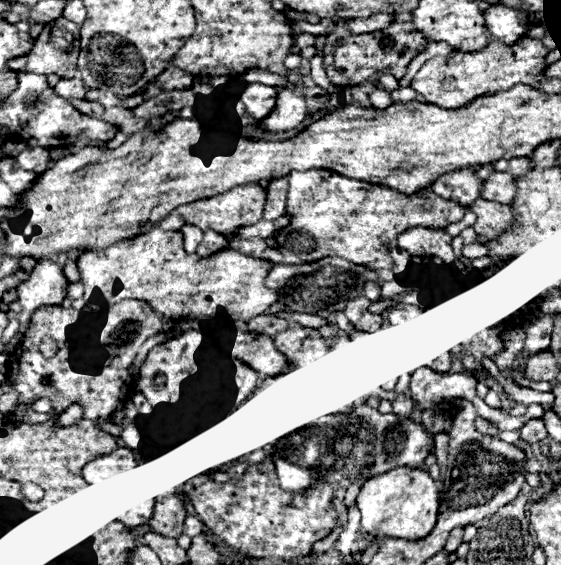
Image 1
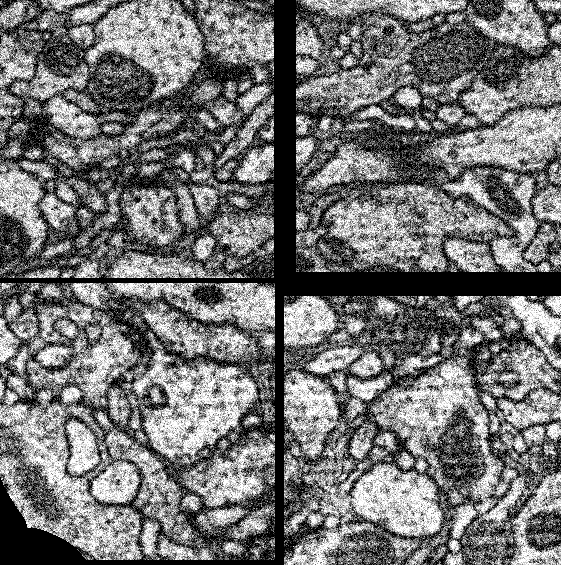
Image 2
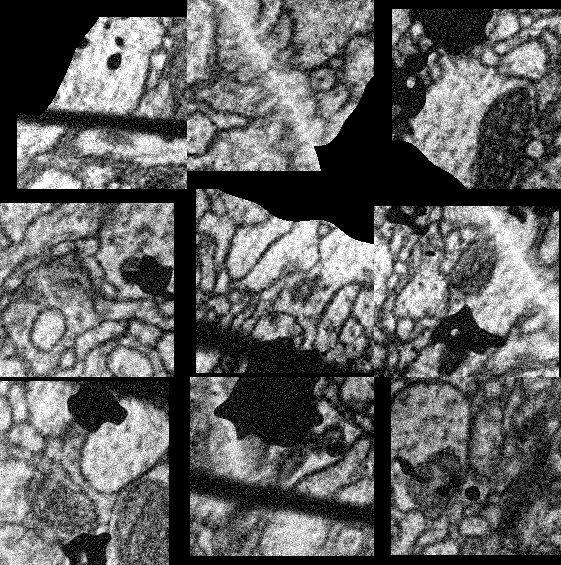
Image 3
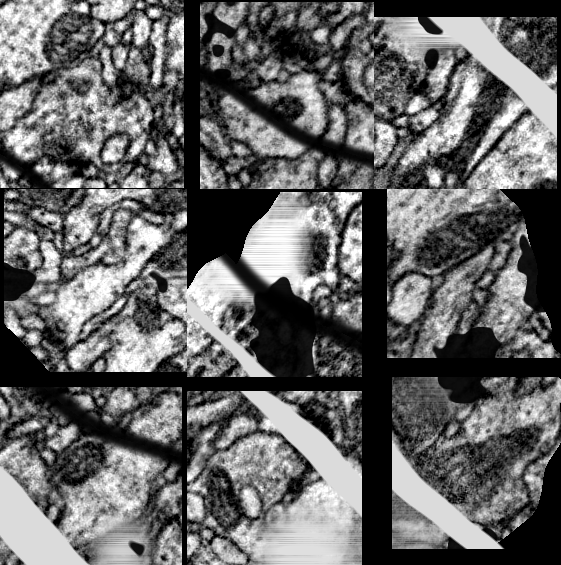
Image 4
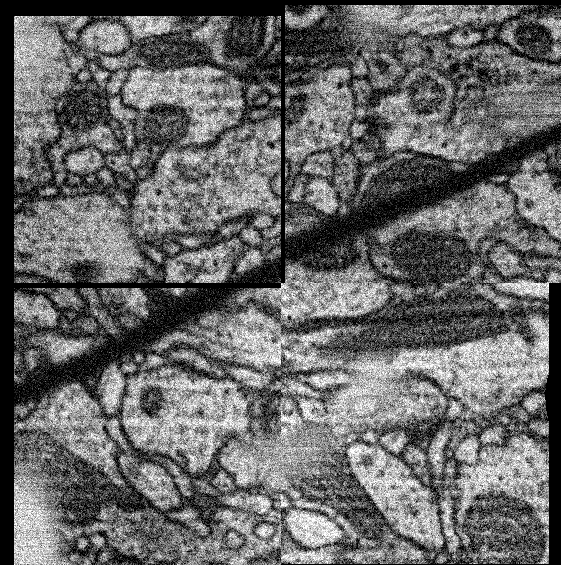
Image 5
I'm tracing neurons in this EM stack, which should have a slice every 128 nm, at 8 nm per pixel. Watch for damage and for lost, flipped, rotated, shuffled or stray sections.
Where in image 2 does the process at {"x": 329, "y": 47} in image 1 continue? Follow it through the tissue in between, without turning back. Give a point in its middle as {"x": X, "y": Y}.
{"x": 441, "y": 64}

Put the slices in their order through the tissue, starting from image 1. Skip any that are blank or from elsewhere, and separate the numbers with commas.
1, 2, 3, 4, 5

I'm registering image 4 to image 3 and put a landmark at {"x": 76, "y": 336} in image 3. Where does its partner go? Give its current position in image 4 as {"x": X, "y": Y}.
{"x": 337, "y": 29}

